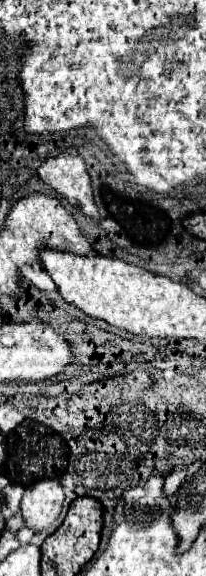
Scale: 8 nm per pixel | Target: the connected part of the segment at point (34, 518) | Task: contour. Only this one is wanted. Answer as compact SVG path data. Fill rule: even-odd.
M39 481L31 485L21 499L25 527L33 529L35 533L47 529L61 513L63 499L65 495L59 481Z

